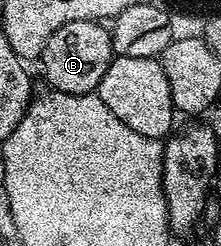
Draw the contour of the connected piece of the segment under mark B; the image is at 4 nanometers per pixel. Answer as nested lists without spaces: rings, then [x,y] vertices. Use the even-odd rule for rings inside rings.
[[[97,20],[65,22],[49,38],[43,47],[41,65],[52,89],[65,96],[85,96],[98,89],[105,70],[109,70],[113,59],[111,34],[98,25]]]

